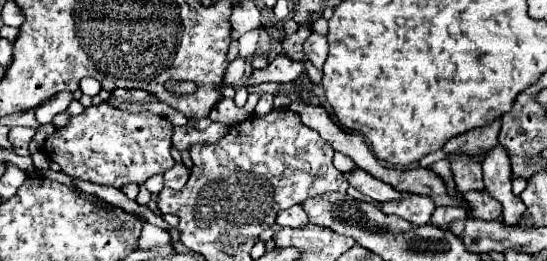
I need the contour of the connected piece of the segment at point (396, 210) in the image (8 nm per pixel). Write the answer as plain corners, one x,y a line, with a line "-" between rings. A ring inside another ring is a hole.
405,195
405,199
401,199
401,201
383,203
381,209
385,213
399,215
413,225
427,225
433,215
435,205
431,203
431,199
427,199
423,195

